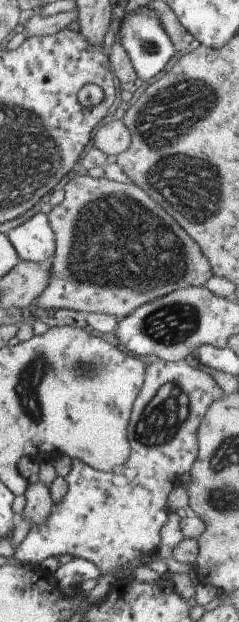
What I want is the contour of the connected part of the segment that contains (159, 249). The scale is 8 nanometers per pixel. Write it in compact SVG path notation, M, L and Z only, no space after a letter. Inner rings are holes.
M75 174L62 190L61 203L46 215L54 235L54 252L49 259L50 278L39 296L38 309L105 311L122 319L144 303L179 288L203 286L213 277L206 257L191 247L195 243L189 235L137 186Z

